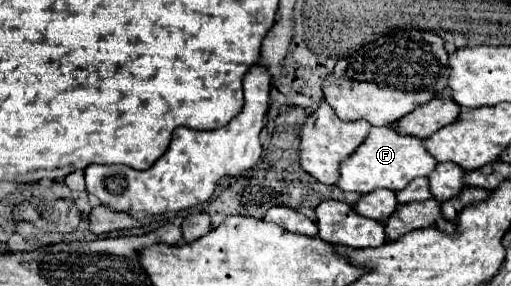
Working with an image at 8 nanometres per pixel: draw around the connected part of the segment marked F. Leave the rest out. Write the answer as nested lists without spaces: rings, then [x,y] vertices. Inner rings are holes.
[[[371,127],[367,139],[339,165],[339,185],[343,191],[371,193],[379,187],[401,191],[415,177],[427,177],[435,169],[437,161],[427,153],[423,141],[409,135],[399,135],[393,127]]]

